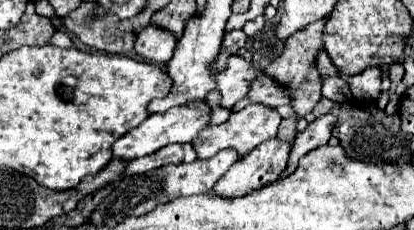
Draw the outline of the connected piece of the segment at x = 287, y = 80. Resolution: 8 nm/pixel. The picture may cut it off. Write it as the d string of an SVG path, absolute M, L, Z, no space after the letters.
M325 19L307 25L305 29L297 31L295 35L291 35L285 41L285 49L281 53L281 57L277 57L267 69L265 75L273 77L273 81L281 81L281 85L289 85L289 89L293 89L293 115L281 121L281 129L277 133L277 139L281 141L293 141L293 137L297 135L297 119L305 117L307 113L313 111L313 107L317 105L317 101L321 99L321 75L315 69L315 55L323 49L323 27L325 27Z

